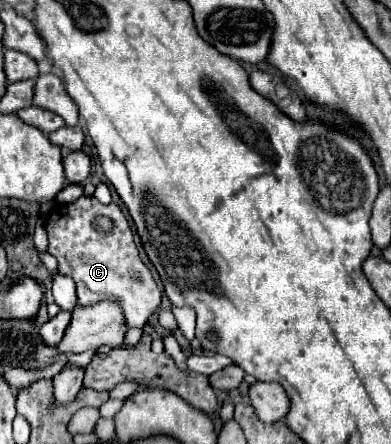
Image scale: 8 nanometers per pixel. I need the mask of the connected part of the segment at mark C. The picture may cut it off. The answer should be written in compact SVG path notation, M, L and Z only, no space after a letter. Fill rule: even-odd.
M82 196L82 198L78 198L72 204L56 204L52 208L52 212L48 214L46 228L48 228L48 242L50 242L48 252L58 260L60 274L70 276L76 282L78 302L82 306L92 306L92 304L102 302L102 300L112 300L112 302L116 302L122 308L128 328L144 328L144 324L150 320L150 316L160 308L162 294L158 290L158 284L152 278L152 272L144 266L144 262L142 262L140 254L138 254L138 248L134 244L134 236L132 236L130 224L128 224L126 216L122 214L122 210L114 202L104 206L94 196ZM96 212L100 212L100 214L104 214L104 216L114 220L116 226L114 226L114 234L112 236L100 236L98 232L94 232L92 218L94 218Z

